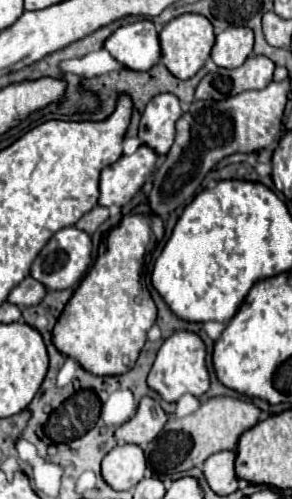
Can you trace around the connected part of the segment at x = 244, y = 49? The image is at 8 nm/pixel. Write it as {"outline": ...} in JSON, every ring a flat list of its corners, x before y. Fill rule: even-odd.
{"outline":[[228,27,216,37,216,45,212,49,212,61,224,69,240,67,252,55,252,47,254,47,252,29]]}

